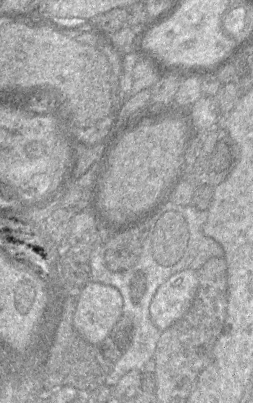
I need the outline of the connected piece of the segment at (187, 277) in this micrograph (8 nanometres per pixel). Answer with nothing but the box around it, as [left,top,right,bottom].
[149,271,199,331]

